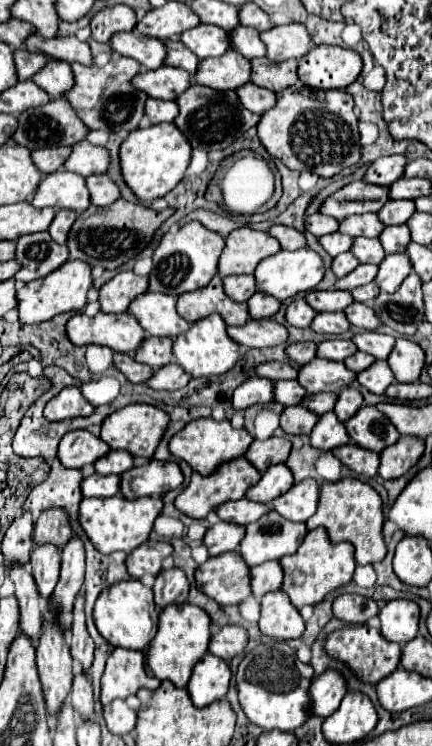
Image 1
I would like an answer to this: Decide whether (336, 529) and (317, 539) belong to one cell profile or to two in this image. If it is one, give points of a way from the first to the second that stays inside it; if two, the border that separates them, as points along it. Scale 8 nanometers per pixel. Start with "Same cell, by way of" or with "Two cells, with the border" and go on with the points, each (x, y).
Two cells, with the border (308, 530), (324, 527), (327, 530), (327, 535), (331, 543), (352, 543), (354, 547), (354, 558), (356, 564)

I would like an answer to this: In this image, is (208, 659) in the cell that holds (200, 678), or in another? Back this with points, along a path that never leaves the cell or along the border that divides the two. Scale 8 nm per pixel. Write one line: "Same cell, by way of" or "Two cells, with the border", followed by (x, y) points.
Same cell, by way of (209, 670)

